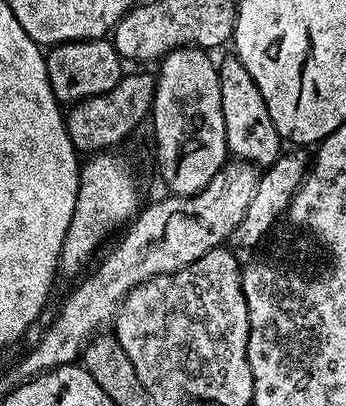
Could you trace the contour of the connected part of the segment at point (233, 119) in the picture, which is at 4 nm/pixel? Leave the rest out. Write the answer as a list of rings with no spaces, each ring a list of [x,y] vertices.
[[[229,57],[224,64],[221,62],[218,70],[222,89],[222,121],[226,125],[229,152],[237,160],[247,161],[257,168],[269,167],[282,154],[282,140],[278,129],[274,129],[274,121],[270,121],[270,109],[266,109],[266,101],[262,101],[258,85],[254,85],[254,77],[246,73],[246,65],[235,57]]]

